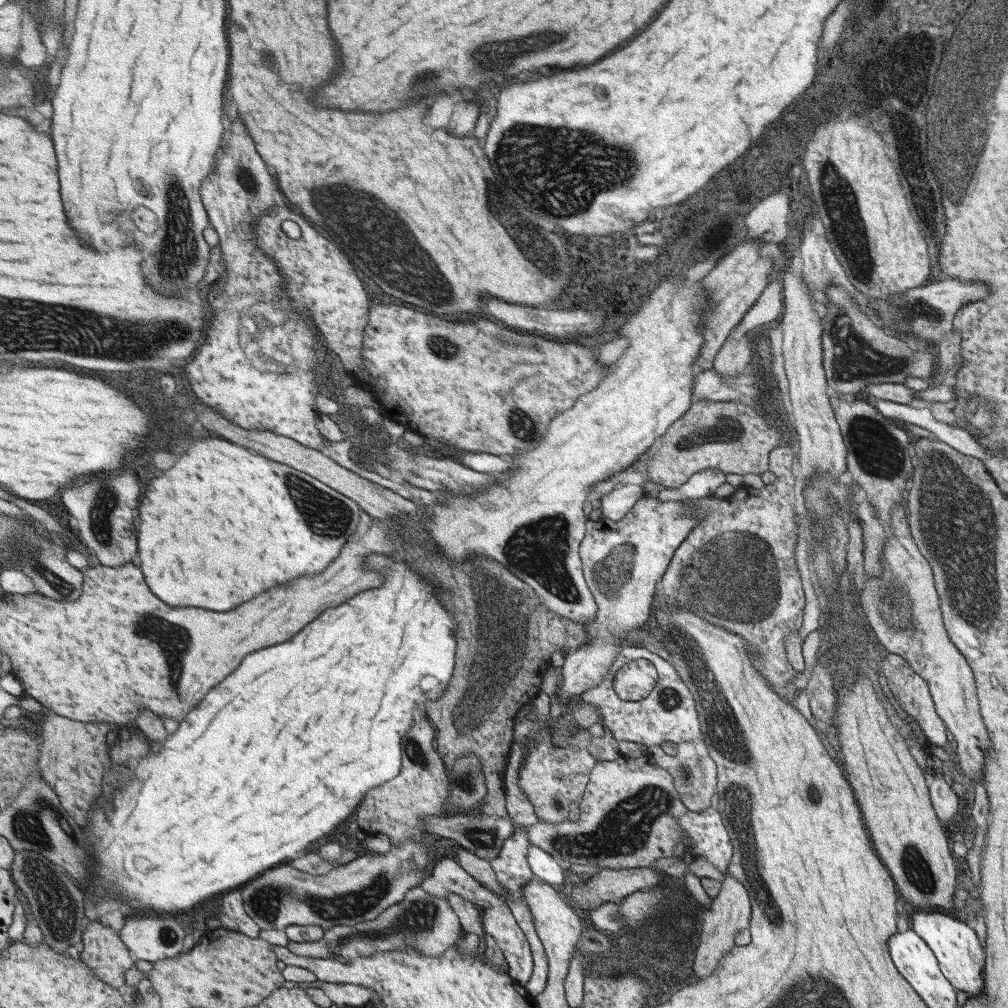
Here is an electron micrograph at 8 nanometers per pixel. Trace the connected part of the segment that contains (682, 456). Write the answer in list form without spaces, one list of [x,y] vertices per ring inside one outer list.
[[[695,398],[693,406],[688,408],[686,414],[681,415],[668,430],[660,436],[659,440],[650,448],[652,453],[647,459],[644,477],[657,484],[658,487],[675,488],[687,481],[693,473],[705,472],[705,469],[717,468],[724,473],[759,475],[766,470],[769,460],[769,451],[781,446],[784,439],[781,437],[781,428],[761,412],[761,408],[743,405],[743,400],[731,401],[705,401]]]

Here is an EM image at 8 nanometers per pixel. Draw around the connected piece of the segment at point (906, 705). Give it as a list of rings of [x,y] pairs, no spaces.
[[[888,652],[888,654],[882,658],[880,667],[892,696],[897,700],[906,714],[917,721],[917,724],[920,726],[920,730],[923,732],[927,742],[934,747],[944,747],[945,742],[947,741],[945,734],[946,728],[943,721],[935,712],[935,706],[931,700],[927,687],[928,683],[925,678],[921,677],[916,670],[913,670],[913,668],[909,666],[907,660],[903,660],[903,658],[896,653]]]

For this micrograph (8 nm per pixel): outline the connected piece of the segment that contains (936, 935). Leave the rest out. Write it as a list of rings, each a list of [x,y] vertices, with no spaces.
[[[921,910],[909,920],[909,928],[924,940],[939,962],[944,976],[952,983],[953,988],[967,996],[978,998],[983,990],[983,948],[975,938],[975,932],[959,920],[953,920],[943,914],[921,914]]]

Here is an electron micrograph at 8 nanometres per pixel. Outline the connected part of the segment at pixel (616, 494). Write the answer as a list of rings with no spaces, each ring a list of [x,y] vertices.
[[[627,484],[611,489],[599,498],[601,519],[608,522],[621,520],[642,495],[645,494],[641,491],[641,485]]]

